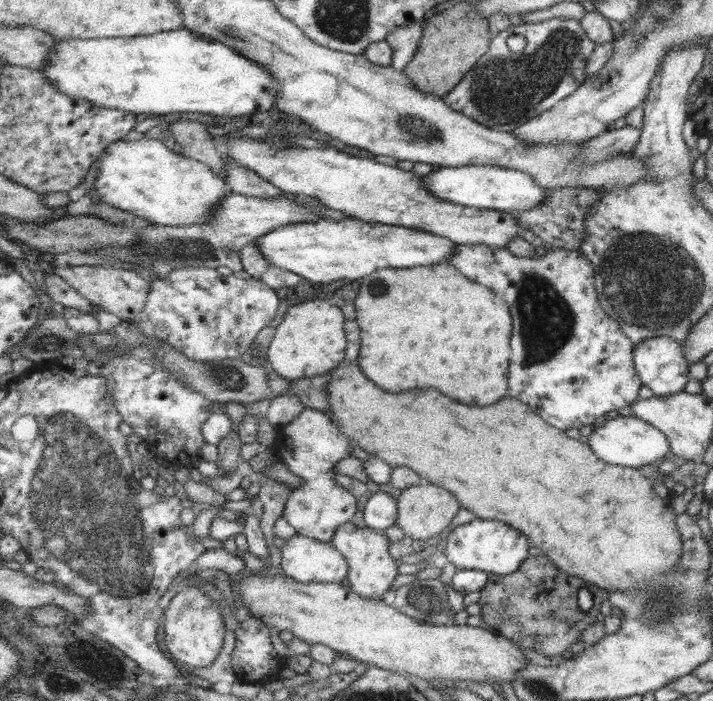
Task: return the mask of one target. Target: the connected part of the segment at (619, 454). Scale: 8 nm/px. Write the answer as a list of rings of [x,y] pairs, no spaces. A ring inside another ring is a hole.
[[[618,416],[613,420],[600,423],[594,428],[588,443],[601,460],[619,466],[637,468],[649,462],[660,462],[671,457],[667,438],[663,436],[661,430],[631,416],[627,418]]]

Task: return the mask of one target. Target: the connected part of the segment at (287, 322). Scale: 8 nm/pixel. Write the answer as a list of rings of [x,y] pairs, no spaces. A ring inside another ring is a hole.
[[[311,300],[291,306],[270,344],[268,357],[272,369],[292,382],[332,373],[346,360],[349,344],[346,322],[345,313],[325,300]]]

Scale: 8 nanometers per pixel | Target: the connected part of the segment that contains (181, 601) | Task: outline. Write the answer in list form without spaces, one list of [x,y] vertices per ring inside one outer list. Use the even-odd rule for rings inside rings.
[[[185,587],[170,600],[165,616],[161,634],[172,658],[189,669],[209,667],[217,660],[225,640],[225,622],[217,603],[203,595],[198,587]]]

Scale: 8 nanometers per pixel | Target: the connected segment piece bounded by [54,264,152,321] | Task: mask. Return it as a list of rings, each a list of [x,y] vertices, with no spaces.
[[[98,264],[56,267],[54,272],[73,285],[77,292],[80,292],[94,305],[102,307],[106,312],[113,313],[123,321],[136,321],[147,308],[152,281],[145,280],[145,277],[137,270],[125,270]]]

